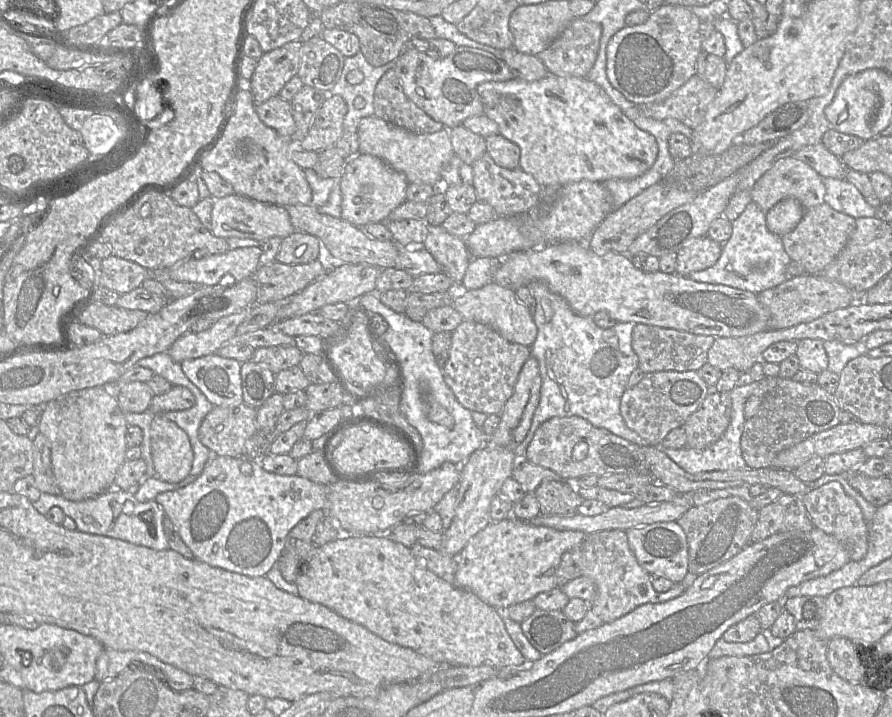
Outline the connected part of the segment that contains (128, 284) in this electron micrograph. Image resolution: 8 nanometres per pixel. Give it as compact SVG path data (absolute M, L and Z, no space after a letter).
M113 254L101 261L101 285L120 295L141 287L149 276L146 268Z

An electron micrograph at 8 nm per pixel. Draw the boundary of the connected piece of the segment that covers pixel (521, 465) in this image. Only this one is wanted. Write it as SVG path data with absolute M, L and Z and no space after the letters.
M514 457L514 469L511 478L515 479L521 485L525 493L533 493L543 480L565 481L574 487L577 493L580 488L578 479L563 479L552 470L531 464L527 461L520 462L518 457Z

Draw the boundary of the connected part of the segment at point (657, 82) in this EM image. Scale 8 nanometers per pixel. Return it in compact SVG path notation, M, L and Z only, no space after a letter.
M664 3L656 10L650 12L647 21L640 25L625 26L613 35L606 49L606 74L611 85L630 102L636 105L650 104L663 101L684 85L694 74L699 54L702 52L702 39L699 35L700 19L690 9L678 5Z

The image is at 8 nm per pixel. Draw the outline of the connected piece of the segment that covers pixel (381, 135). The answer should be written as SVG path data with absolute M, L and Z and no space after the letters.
M369 116L360 120L357 131L359 153L375 156L396 171L403 173L409 183L419 182L439 188L441 170L453 157L454 150L447 128L430 134L418 134L383 119Z

